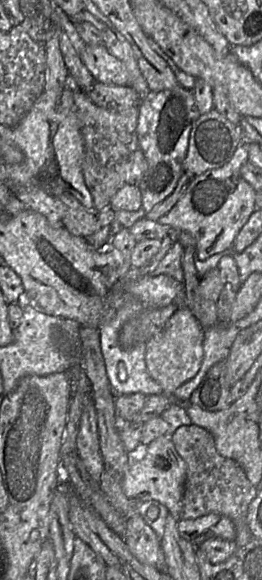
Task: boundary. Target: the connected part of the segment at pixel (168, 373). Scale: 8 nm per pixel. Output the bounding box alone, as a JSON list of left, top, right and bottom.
[145,306,205,393]

